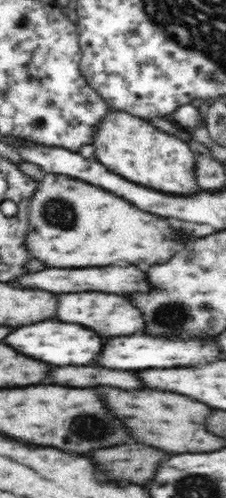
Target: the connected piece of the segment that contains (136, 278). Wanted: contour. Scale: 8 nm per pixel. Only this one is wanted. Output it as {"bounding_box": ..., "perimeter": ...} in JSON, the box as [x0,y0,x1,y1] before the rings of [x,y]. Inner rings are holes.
{"bounding_box":[19,266,149,296],"perimeter":[[[107,266],[107,268],[87,268],[87,270],[59,270],[59,268],[49,268],[37,274],[29,274],[19,280],[19,284],[29,286],[29,288],[45,288],[51,292],[113,292],[121,296],[131,296],[133,292],[149,292],[149,284],[145,284],[145,272],[141,272],[137,266]]]}

